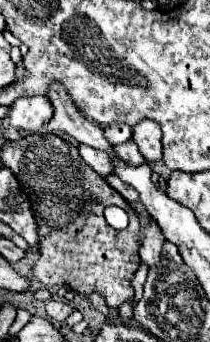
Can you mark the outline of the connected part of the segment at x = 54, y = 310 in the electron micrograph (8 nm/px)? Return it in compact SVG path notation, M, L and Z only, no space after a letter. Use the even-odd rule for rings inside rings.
M50 299L50 301L46 303L46 311L48 311L48 315L50 315L52 319L56 319L56 321L66 321L66 317L72 313L72 307L70 307L68 303L64 303L64 301Z

